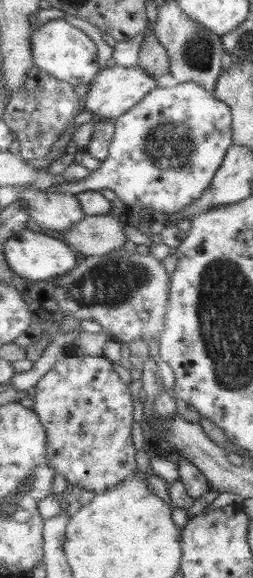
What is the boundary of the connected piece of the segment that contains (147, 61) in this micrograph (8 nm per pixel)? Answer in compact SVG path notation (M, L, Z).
M146 33L141 43L140 54L139 66L143 67L150 76L157 79L170 73L170 56L154 33Z

